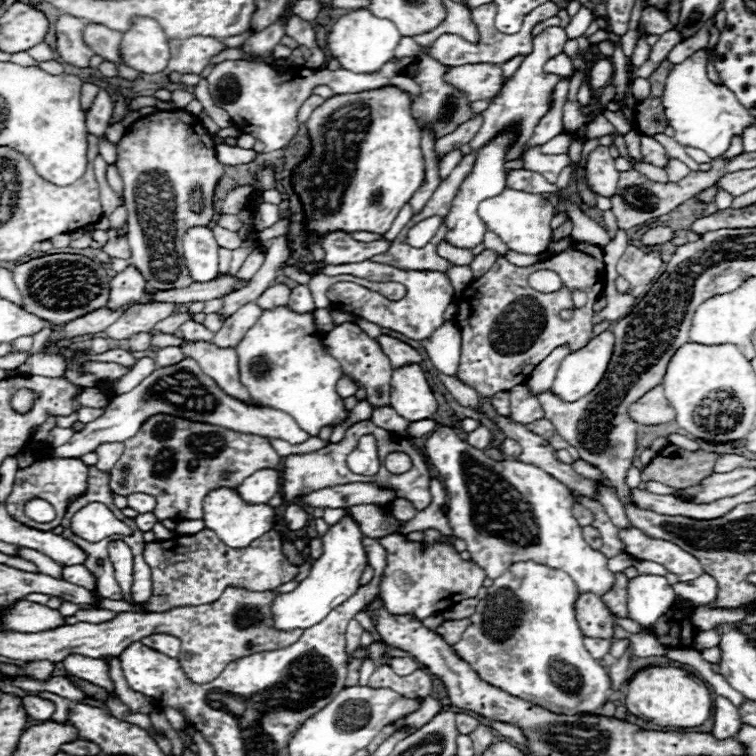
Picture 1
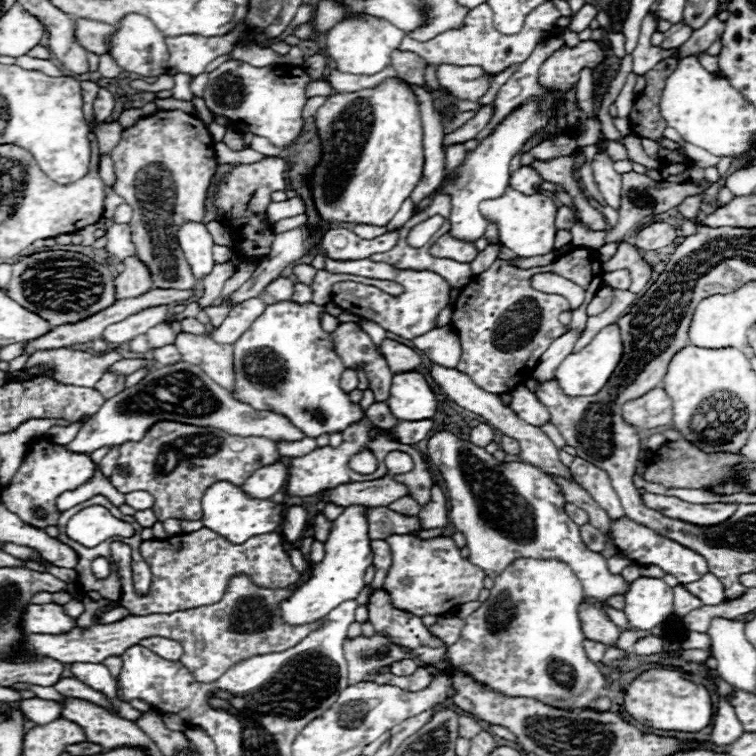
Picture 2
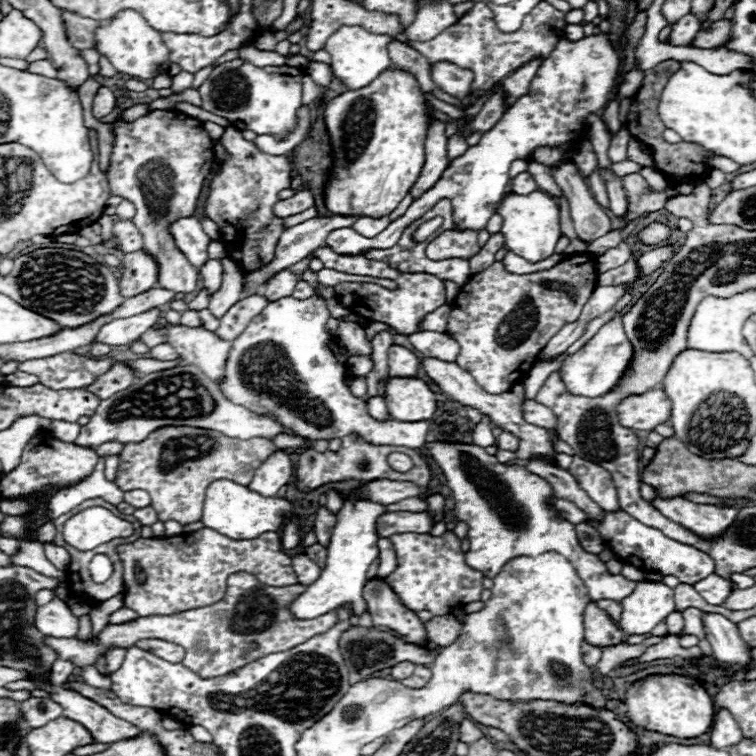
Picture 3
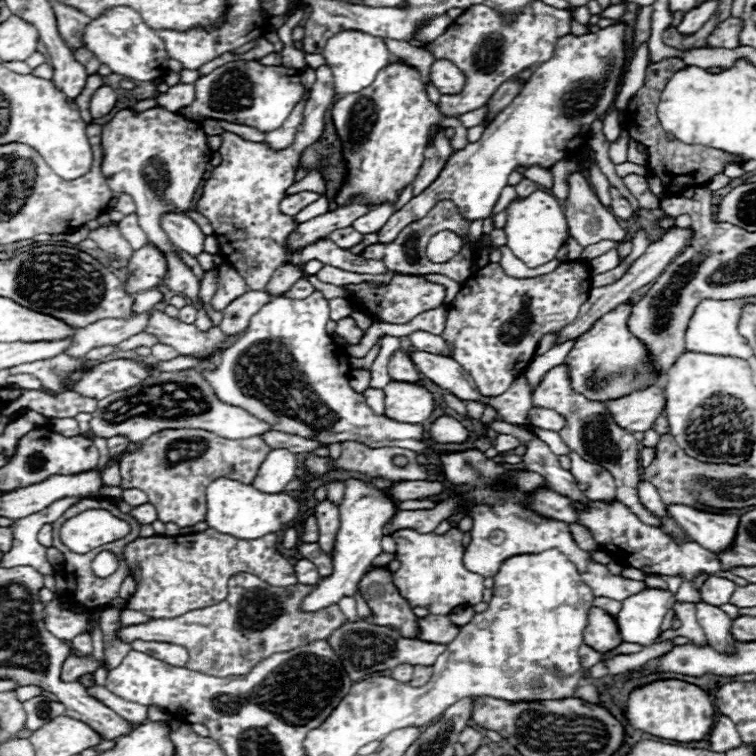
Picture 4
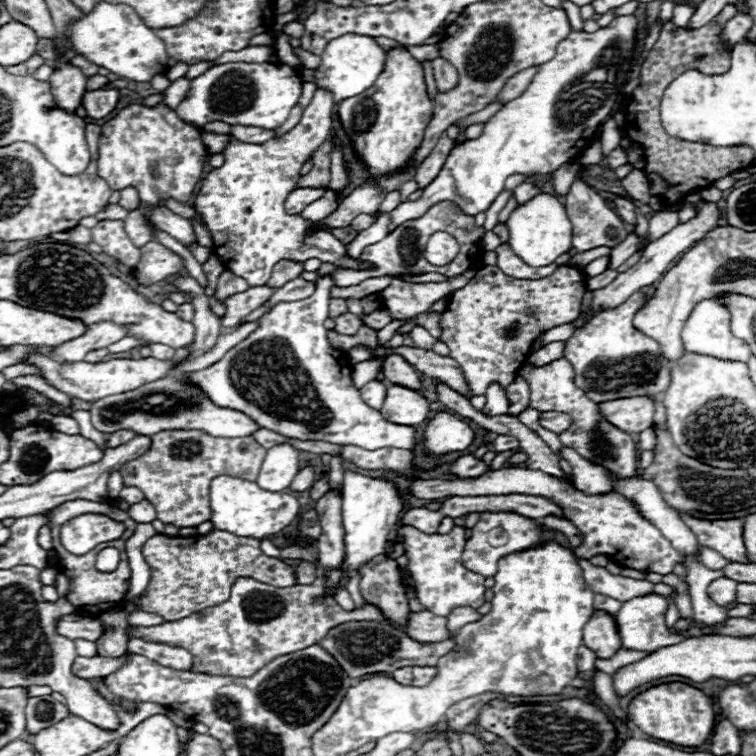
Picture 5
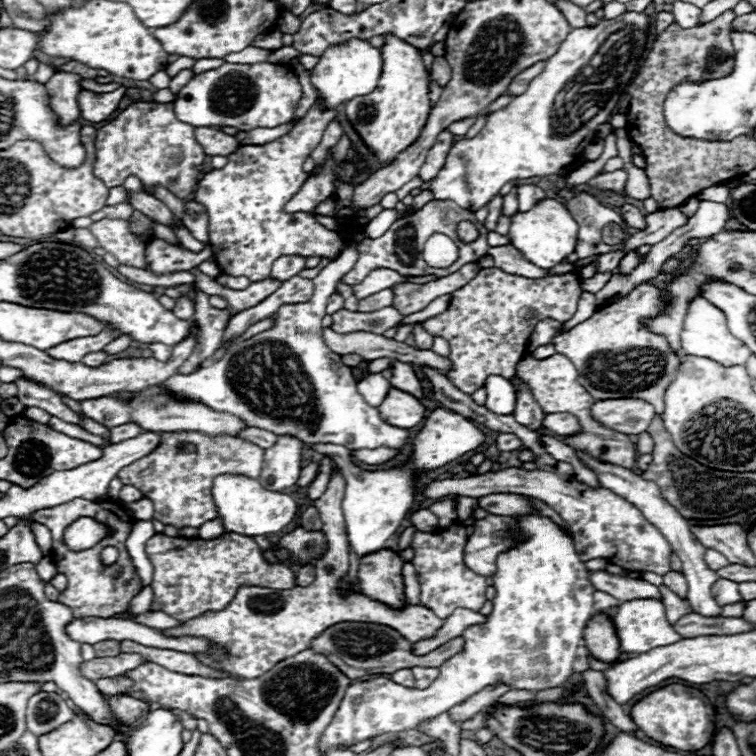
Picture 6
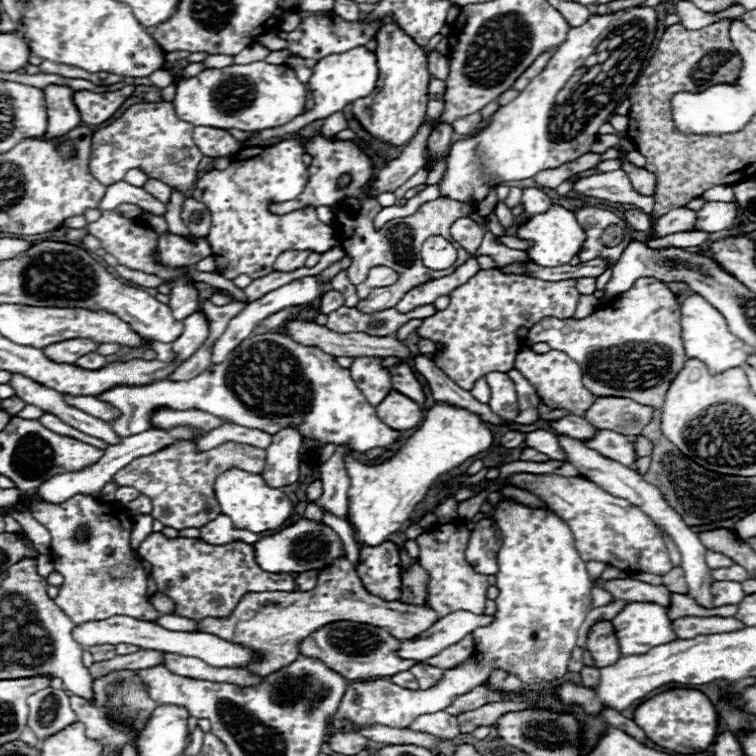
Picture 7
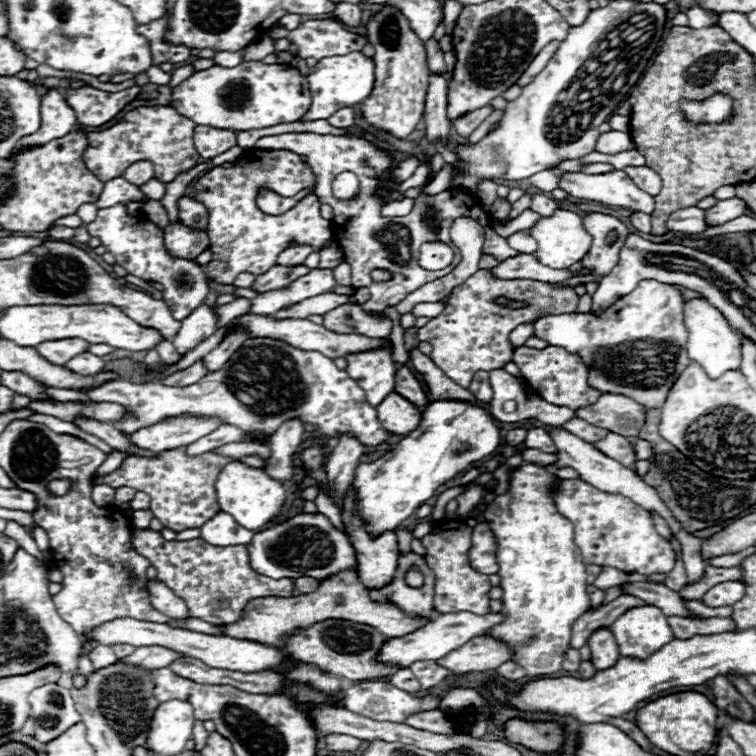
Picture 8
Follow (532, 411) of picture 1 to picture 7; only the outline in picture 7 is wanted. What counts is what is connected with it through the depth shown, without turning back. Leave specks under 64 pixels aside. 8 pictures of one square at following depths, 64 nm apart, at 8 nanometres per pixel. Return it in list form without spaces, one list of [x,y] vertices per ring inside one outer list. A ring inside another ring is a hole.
[[[574,414],[566,416],[564,420],[552,422],[550,426],[556,430],[556,434],[566,434],[566,436],[578,438],[578,440],[590,440],[590,438],[598,432],[598,430],[596,430],[592,424],[588,424],[582,416],[574,416]]]

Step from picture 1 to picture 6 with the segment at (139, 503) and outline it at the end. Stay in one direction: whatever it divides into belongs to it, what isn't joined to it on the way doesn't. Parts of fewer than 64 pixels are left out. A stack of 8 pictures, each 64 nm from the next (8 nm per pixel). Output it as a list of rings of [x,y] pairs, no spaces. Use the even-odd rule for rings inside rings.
[[[122,486],[120,494],[118,494],[118,500],[124,502],[124,504],[128,504],[128,502],[136,502],[136,500],[140,500],[140,498],[142,498],[142,492],[136,490],[136,488],[128,488],[128,486]]]

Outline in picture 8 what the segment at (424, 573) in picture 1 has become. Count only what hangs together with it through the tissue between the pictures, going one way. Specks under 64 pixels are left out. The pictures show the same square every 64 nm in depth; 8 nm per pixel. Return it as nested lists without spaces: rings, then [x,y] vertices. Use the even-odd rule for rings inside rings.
[[[444,520],[438,522],[436,528],[422,538],[422,544],[426,546],[426,564],[436,574],[436,586],[434,586],[434,608],[440,614],[452,614],[452,612],[472,612],[472,614],[488,614],[490,612],[490,580],[486,574],[476,572],[470,566],[468,552],[472,546],[472,528],[466,526],[462,520]]]

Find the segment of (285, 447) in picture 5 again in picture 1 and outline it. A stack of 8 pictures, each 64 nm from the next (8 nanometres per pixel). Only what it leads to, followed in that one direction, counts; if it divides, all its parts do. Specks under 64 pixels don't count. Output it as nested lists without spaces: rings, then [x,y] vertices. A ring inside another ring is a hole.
[[[268,468],[268,470],[260,470],[248,476],[248,480],[244,480],[244,484],[238,486],[238,494],[246,502],[264,504],[278,492],[280,484],[282,484],[280,468]]]

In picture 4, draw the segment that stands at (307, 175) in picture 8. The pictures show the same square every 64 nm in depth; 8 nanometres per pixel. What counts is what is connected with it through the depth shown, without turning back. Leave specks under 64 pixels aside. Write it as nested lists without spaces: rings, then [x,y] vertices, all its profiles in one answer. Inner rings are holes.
[[[320,66],[316,68],[316,82],[304,110],[304,122],[298,126],[294,142],[288,148],[272,150],[268,144],[248,144],[248,140],[240,140],[240,136],[232,132],[222,134],[222,164],[210,172],[210,178],[202,188],[202,196],[196,202],[196,210],[210,220],[222,258],[246,280],[250,290],[262,290],[282,262],[304,266],[308,260],[320,260],[322,264],[358,274],[380,274],[387,270],[376,260],[364,260],[362,256],[350,254],[348,250],[336,246],[330,238],[320,238],[316,244],[310,244],[310,248],[302,248],[294,254],[288,252],[288,236],[296,230],[298,222],[280,212],[280,202],[284,200],[286,190],[294,184],[302,152],[322,138],[326,114],[332,104],[332,74],[326,66]]]

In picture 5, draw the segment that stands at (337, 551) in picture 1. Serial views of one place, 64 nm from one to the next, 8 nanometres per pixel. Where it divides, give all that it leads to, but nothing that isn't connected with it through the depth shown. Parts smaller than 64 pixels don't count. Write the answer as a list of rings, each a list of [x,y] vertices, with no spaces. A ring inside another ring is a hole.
[[[344,472],[344,488],[342,488],[342,522],[344,522],[344,538],[346,538],[346,562],[342,568],[342,576],[350,568],[360,568],[368,560],[378,554],[384,554],[384,544],[398,528],[400,514],[404,512],[404,496],[398,484],[390,478],[370,478],[356,472]]]

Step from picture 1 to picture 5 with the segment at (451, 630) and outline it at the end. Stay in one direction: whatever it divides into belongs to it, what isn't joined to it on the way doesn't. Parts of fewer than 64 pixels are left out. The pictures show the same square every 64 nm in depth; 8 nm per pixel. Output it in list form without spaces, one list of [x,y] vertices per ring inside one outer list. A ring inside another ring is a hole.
[[[428,610],[422,612],[410,612],[408,616],[408,624],[404,628],[400,628],[406,636],[410,636],[416,642],[442,642],[448,636],[446,630],[446,618],[442,616],[434,616]]]

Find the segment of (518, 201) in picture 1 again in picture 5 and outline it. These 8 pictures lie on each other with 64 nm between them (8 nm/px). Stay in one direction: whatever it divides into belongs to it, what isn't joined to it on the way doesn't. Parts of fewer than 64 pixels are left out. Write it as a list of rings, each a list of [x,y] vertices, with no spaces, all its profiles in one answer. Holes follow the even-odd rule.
[[[540,194],[534,196],[528,204],[518,206],[510,218],[508,218],[508,232],[510,232],[510,240],[508,244],[512,246],[512,250],[530,266],[548,266],[552,262],[556,262],[558,256],[570,252],[572,248],[572,222],[566,214],[564,204],[550,194]]]

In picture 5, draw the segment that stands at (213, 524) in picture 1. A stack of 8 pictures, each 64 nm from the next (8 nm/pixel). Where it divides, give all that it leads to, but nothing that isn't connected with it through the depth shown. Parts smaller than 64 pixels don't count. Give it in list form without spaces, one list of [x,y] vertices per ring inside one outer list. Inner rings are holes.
[[[218,476],[216,480],[212,480],[210,500],[212,500],[212,522],[216,524],[216,528],[244,538],[266,538],[278,534],[298,516],[300,510],[298,500],[290,494],[268,492],[262,490],[256,482],[232,476]]]

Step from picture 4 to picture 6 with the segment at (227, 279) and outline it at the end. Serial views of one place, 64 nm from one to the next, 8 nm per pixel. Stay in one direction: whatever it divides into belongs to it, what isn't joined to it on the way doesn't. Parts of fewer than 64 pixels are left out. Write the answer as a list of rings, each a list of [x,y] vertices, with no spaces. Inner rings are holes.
[[[218,276],[218,282],[222,286],[228,286],[228,288],[234,288],[234,290],[242,290],[250,284],[250,280],[246,276]]]

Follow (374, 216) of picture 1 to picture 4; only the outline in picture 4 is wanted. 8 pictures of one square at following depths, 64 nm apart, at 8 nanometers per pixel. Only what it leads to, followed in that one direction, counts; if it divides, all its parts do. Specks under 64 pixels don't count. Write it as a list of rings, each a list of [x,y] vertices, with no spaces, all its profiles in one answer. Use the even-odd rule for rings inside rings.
[[[400,60],[382,68],[372,86],[364,88],[364,92],[336,100],[332,106],[332,120],[348,162],[348,178],[336,198],[338,206],[352,194],[364,194],[372,206],[396,200],[400,190],[416,178],[418,168],[422,166],[426,136],[432,124],[454,128],[456,132],[450,140],[453,151],[468,144],[467,128],[457,118],[440,116],[436,104],[426,96],[420,72]]]

